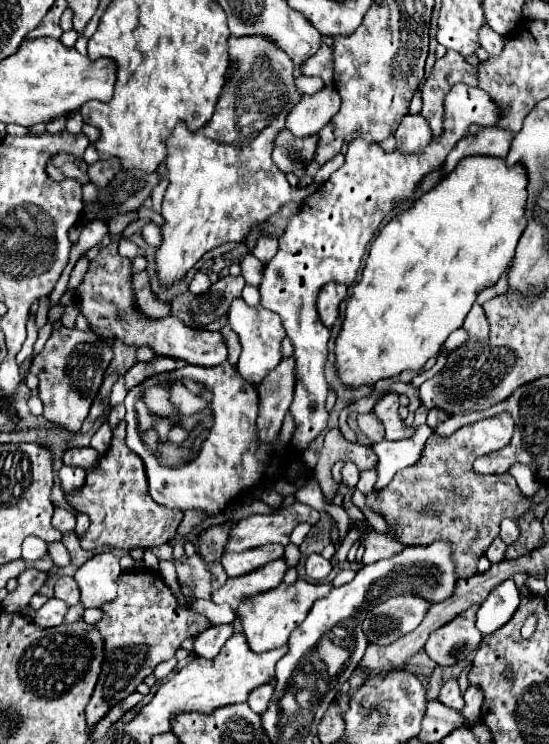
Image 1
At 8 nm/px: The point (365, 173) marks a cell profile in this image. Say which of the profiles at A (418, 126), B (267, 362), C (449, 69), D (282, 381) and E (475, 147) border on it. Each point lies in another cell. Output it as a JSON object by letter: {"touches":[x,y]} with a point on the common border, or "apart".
{"A":{"touches":[417,150]},"B":{"touches":[276,316]},"C":{"touches":[442,104]},"D":{"touches":[294,384]},"E":{"touches":[453,147]}}

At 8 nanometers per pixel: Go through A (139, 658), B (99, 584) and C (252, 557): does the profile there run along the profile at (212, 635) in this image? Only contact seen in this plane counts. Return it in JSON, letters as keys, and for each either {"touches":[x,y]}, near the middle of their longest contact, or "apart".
{"A":{"touches":[203,630]},"B":"apart","C":"apart"}

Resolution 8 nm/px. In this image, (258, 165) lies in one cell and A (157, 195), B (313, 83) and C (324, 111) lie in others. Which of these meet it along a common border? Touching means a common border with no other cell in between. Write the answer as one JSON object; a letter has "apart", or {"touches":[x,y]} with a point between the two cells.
{"A":{"touches":[164,193]},"B":{"touches":[297,88]},"C":{"touches":[291,109]}}

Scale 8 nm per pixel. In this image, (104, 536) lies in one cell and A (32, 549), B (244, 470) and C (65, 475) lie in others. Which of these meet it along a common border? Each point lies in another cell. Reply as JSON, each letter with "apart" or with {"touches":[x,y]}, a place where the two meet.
{"A":"apart","B":{"touches":[144,473]},"C":{"touches":[79,486]}}

